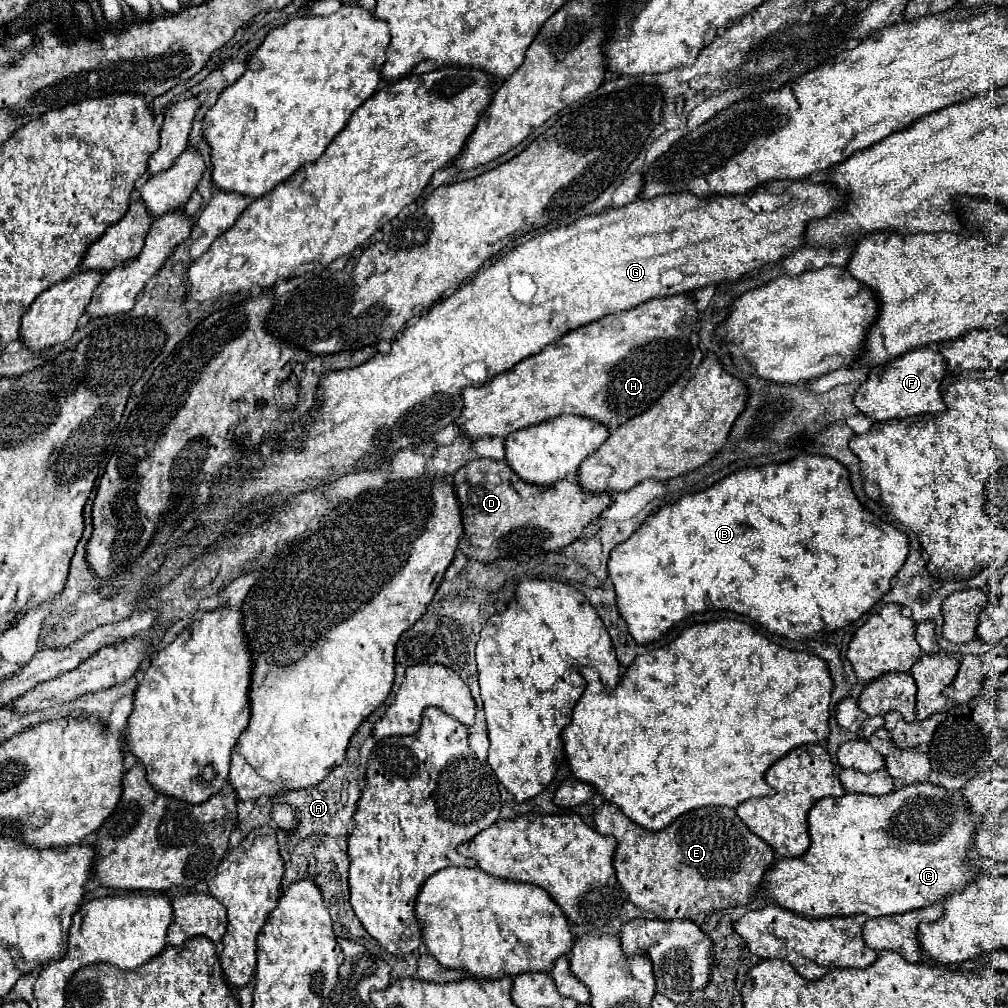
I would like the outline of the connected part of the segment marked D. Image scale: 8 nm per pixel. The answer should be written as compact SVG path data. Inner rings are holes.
M476 458L462 466L454 476L454 492L460 502L464 534L460 538L460 552L482 564L492 564L504 558L500 544L512 528L520 528L520 536L528 544L536 544L540 552L560 552L574 542L586 524L598 520L608 508L610 496L584 492L574 478L564 478L552 486L532 486L520 480L506 462L490 458Z

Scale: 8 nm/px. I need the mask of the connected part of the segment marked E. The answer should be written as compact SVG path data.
M604 802L594 810L596 830L600 834L612 834L618 840L618 848L614 854L614 868L618 882L628 892L630 902L634 902L642 910L650 910L664 920L672 918L688 918L698 920L700 916L726 910L732 906L744 906L758 898L764 888L764 876L774 866L774 850L770 844L760 840L748 826L738 818L734 808L698 808L682 814L668 828L660 832L650 832L640 824L634 824L616 804Z

